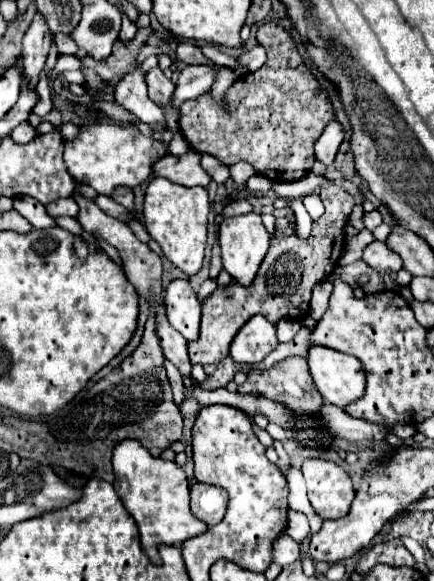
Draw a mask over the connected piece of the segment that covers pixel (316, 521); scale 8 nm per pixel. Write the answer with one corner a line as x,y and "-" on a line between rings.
291,467
289,475
287,475
287,483
289,483
289,509
305,513
309,523
311,523
311,533
317,533
321,529
321,525
323,525
323,519
315,513
315,509
311,507
311,503
307,499
303,473

